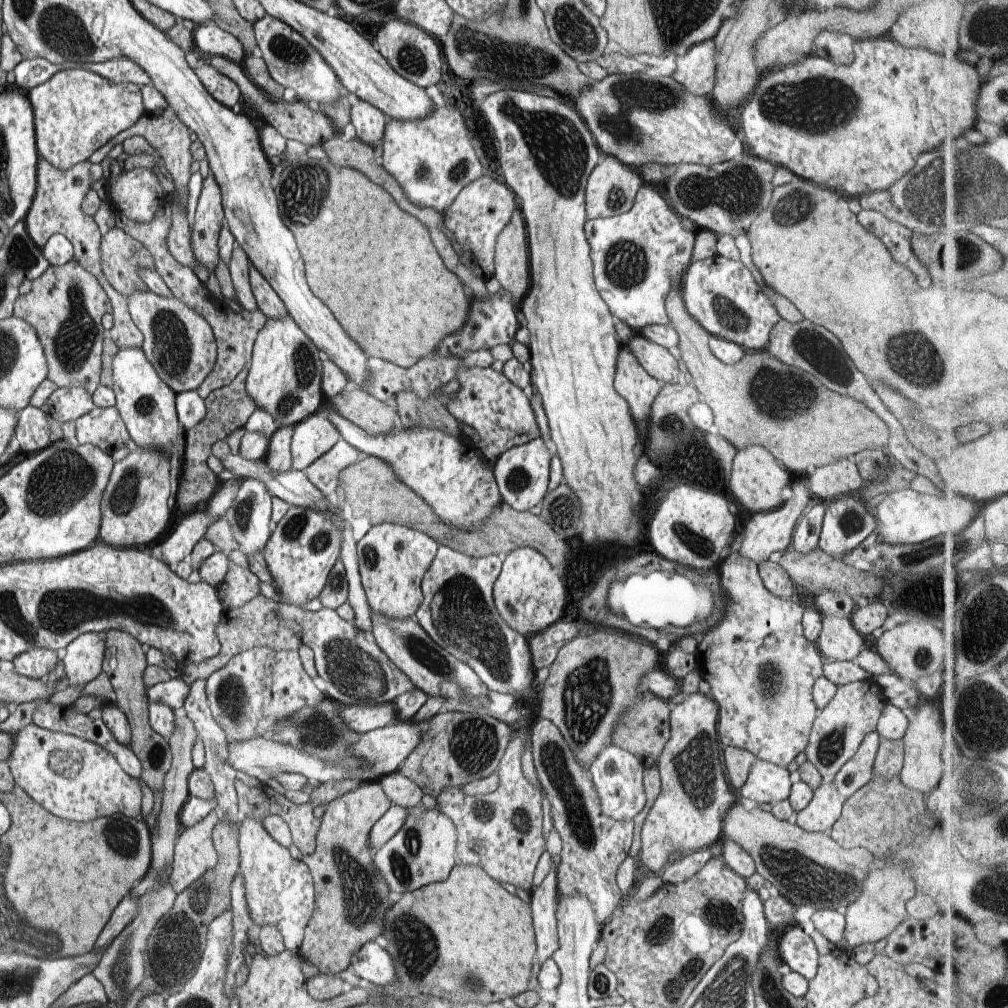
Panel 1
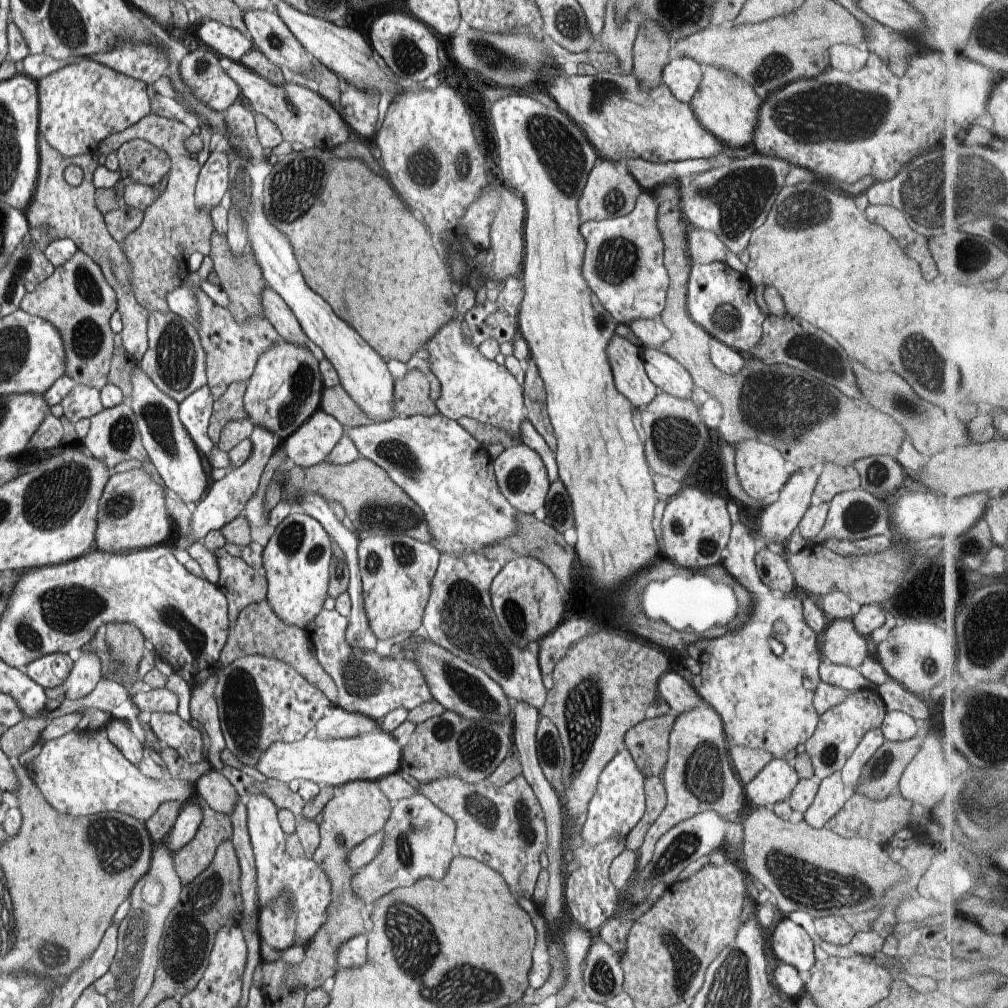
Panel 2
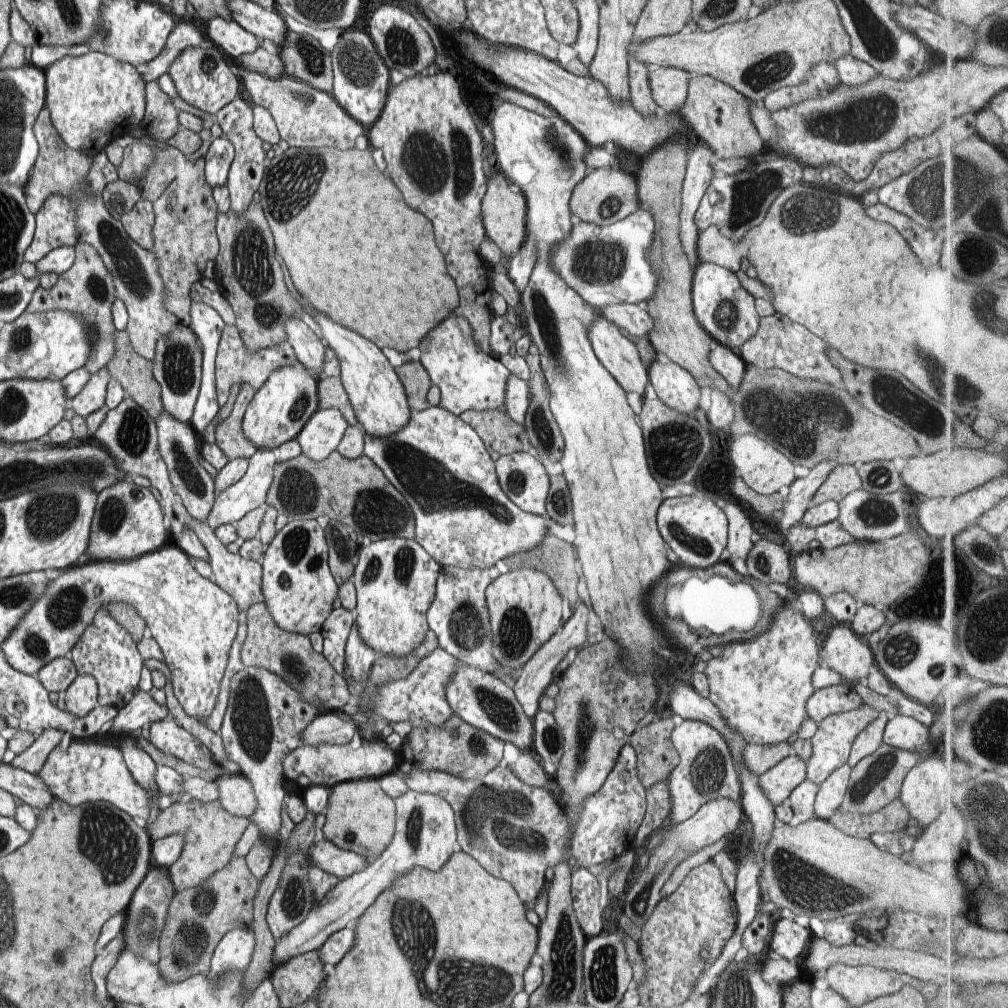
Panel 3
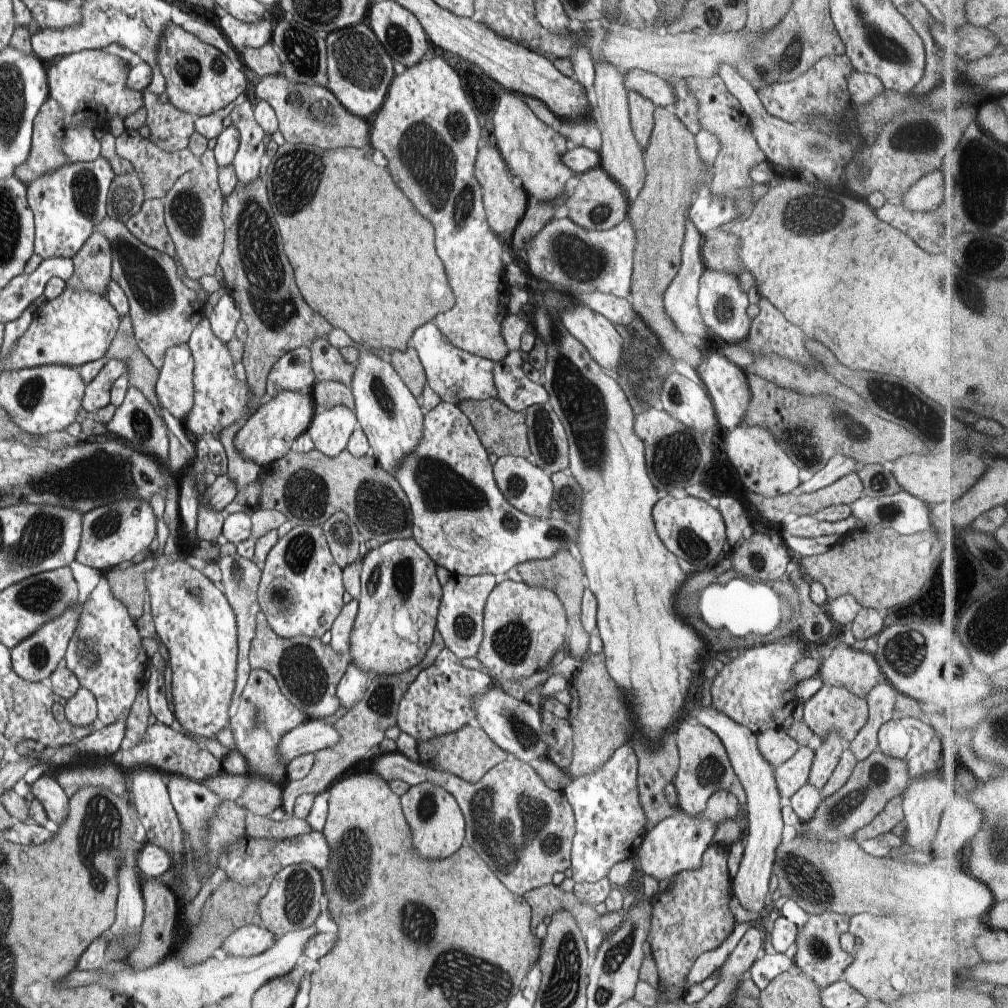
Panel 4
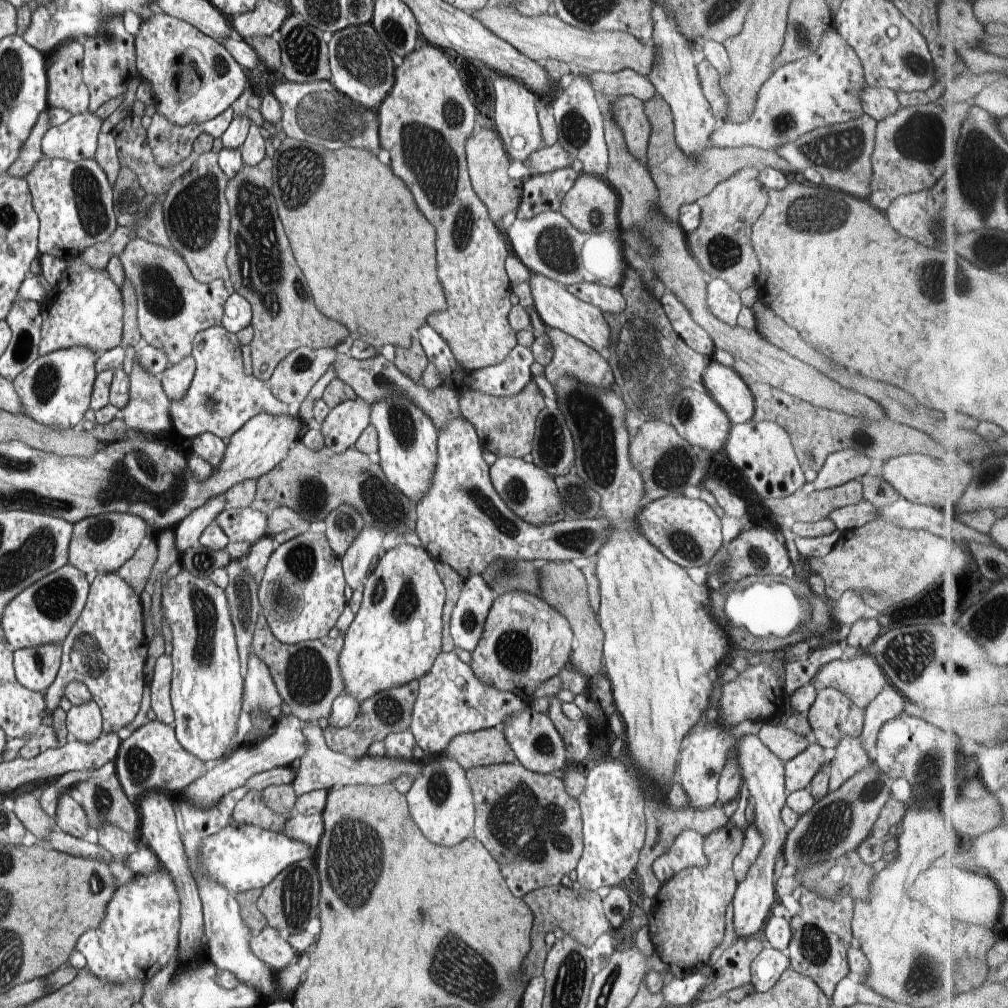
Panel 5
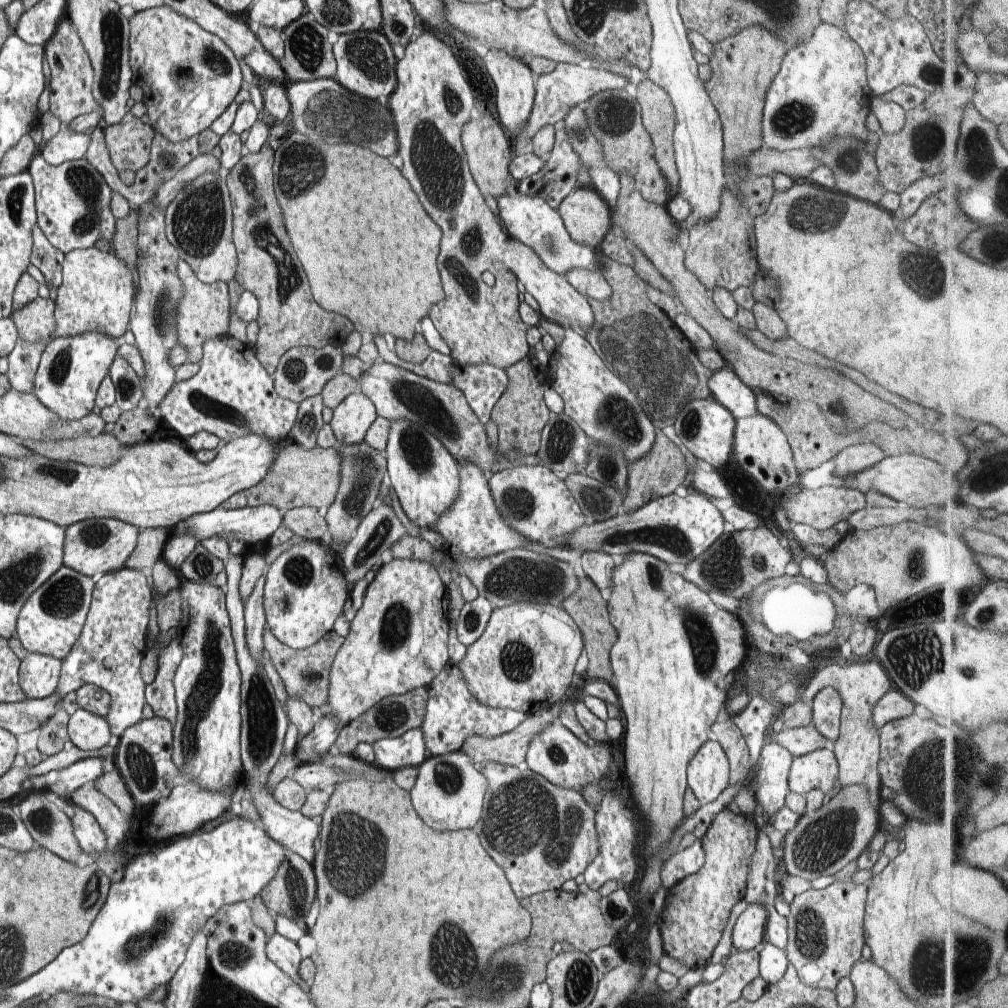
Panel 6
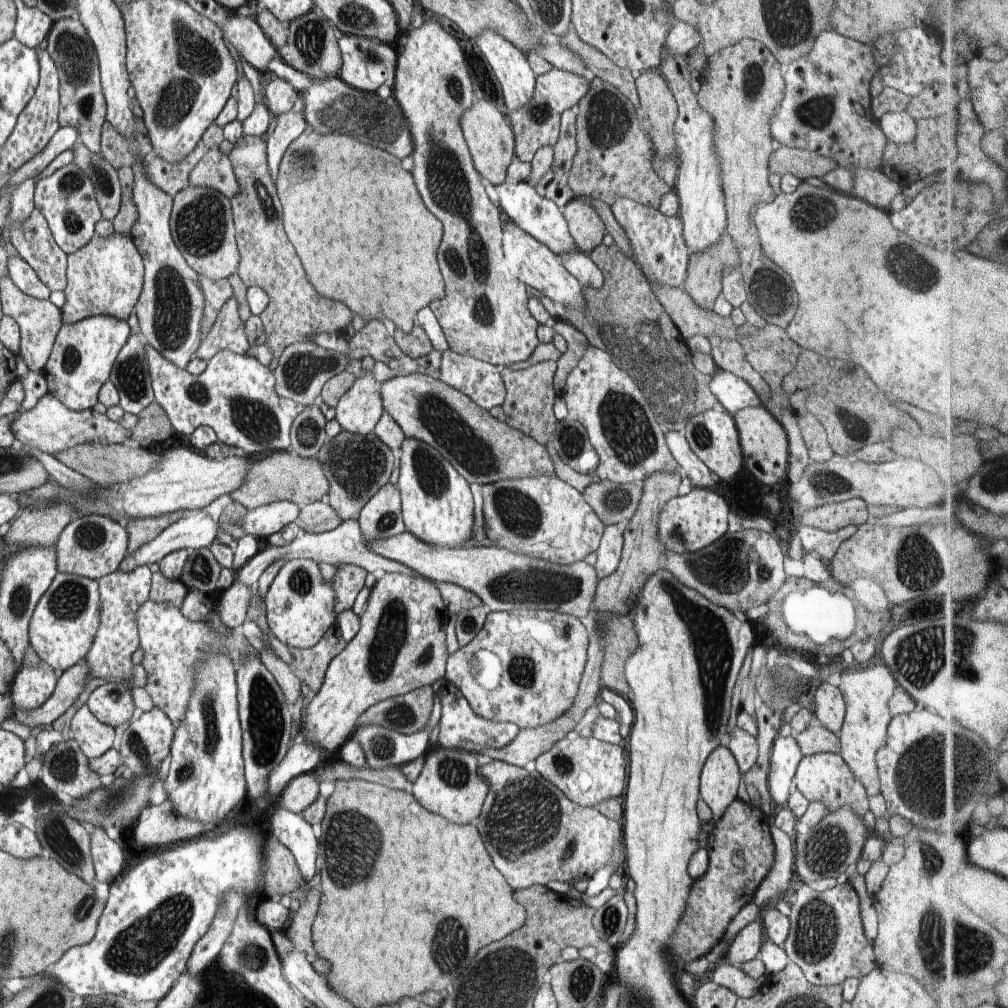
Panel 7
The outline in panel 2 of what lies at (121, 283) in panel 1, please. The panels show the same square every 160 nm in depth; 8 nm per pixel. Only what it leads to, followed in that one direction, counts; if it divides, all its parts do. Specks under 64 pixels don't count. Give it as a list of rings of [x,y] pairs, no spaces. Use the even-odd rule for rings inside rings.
[[[151,112],[130,128],[106,137],[98,145],[96,155],[108,155],[125,142],[142,139],[167,152],[171,158],[171,169],[164,186],[156,200],[145,208],[142,224],[120,243],[131,264],[131,289],[135,292],[137,301],[149,312],[170,312],[168,293],[181,287],[186,272],[189,272],[186,262],[190,255],[199,252],[205,257],[211,251],[211,236],[215,231],[211,211],[206,207],[199,207],[195,201],[195,188],[201,166],[184,144],[191,134],[192,130],[182,121],[167,119]]]

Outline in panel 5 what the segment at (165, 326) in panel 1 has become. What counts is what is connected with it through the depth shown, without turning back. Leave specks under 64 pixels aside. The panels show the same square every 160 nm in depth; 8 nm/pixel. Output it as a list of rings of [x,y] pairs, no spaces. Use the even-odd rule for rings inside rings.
[[[192,355],[183,358],[178,364],[168,367],[160,376],[162,388],[171,401],[178,401],[188,390],[195,373],[195,360]]]

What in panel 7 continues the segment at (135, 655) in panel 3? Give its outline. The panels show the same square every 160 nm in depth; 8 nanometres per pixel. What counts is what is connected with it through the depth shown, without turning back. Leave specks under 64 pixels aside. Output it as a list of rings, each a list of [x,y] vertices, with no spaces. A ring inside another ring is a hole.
[[[141,566],[133,571],[123,573],[114,571],[100,582],[101,591],[101,626],[97,630],[93,648],[89,650],[84,661],[91,670],[91,678],[103,678],[108,683],[122,683],[131,677],[132,654],[139,647],[139,632],[136,613],[144,601],[149,599],[151,576],[154,568]]]

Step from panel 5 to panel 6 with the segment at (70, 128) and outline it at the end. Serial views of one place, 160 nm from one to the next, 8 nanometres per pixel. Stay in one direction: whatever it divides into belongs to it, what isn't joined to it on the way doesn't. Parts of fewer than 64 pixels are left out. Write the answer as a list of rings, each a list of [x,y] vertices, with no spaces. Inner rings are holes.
[[[69,124],[64,125],[41,150],[44,160],[51,165],[59,165],[66,161],[84,158],[90,135],[70,132]]]

